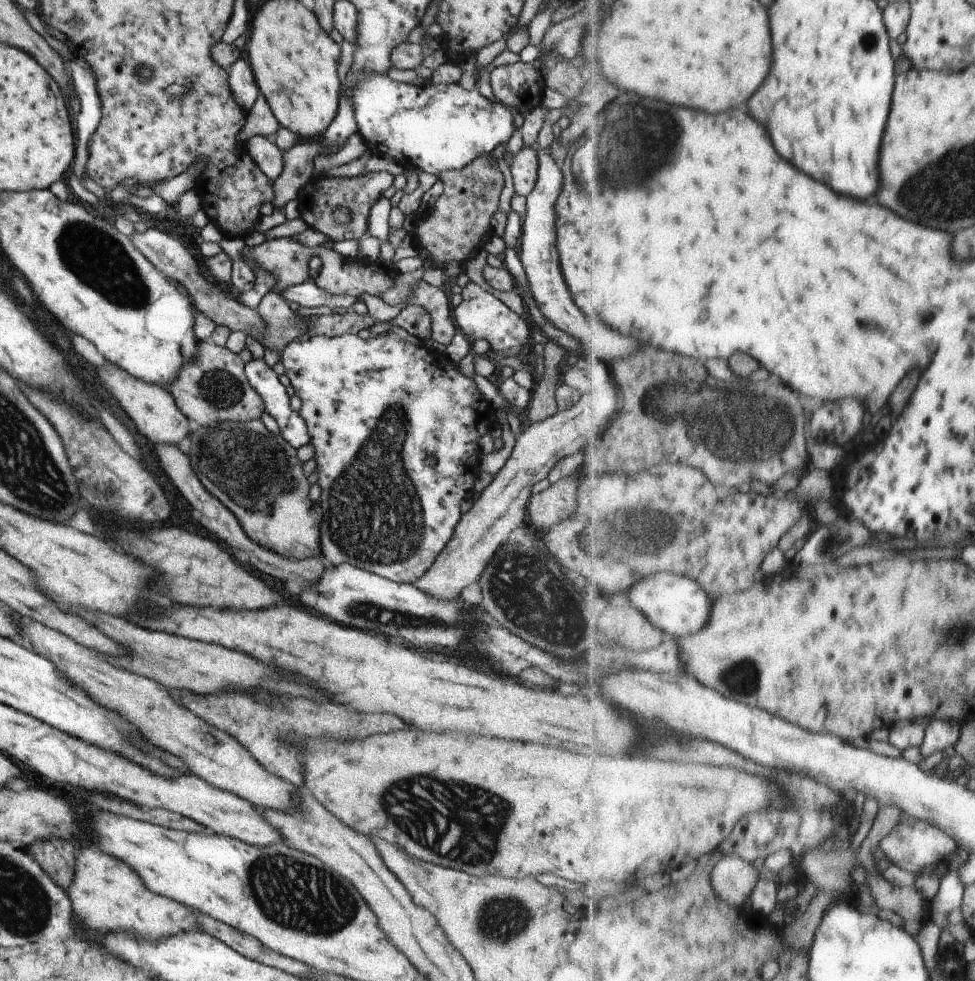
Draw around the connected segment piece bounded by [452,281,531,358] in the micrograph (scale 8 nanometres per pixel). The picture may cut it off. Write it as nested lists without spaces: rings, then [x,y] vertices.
[[[474,281],[466,284],[461,295],[462,302],[458,306],[453,306],[452,311],[458,332],[462,332],[467,340],[472,343],[484,338],[490,343],[488,355],[494,356],[494,358],[519,357],[522,351],[526,350],[524,345],[528,345],[531,341],[526,322],[496,295],[478,286]]]

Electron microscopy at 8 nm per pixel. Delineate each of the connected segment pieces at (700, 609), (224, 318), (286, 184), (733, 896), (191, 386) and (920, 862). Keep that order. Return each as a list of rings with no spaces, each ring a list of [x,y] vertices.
[[[668,571],[654,573],[648,578],[636,582],[631,589],[627,590],[627,594],[633,604],[644,612],[652,624],[655,624],[659,629],[664,629],[666,634],[674,638],[685,637],[704,630],[711,622],[711,612],[714,611],[714,600],[712,600],[712,596],[706,594],[706,590],[701,584],[688,576],[676,576],[675,573],[670,574]]]
[[[147,229],[145,232],[134,231],[129,238],[132,244],[156,267],[169,281],[180,284],[189,294],[198,311],[203,312],[217,325],[228,326],[231,332],[242,331],[262,335],[265,332],[265,322],[259,310],[244,306],[234,297],[224,294],[216,288],[200,270],[194,257],[172,235],[158,229]]]
[[[320,138],[300,140],[291,149],[283,152],[282,174],[273,181],[274,208],[283,209],[290,200],[300,197],[301,188],[314,176],[314,159],[322,152]]]
[[[724,856],[715,864],[711,880],[728,904],[744,908],[760,880],[760,872],[753,863],[737,856]]]
[[[198,340],[196,354],[191,361],[188,361],[176,375],[176,378],[165,386],[165,389],[172,394],[176,400],[177,407],[185,414],[194,425],[211,427],[216,423],[224,421],[254,420],[258,417],[259,412],[263,411],[263,400],[256,394],[252,385],[248,382],[245,375],[245,363],[240,356],[221,347],[209,340]]]
[[[904,814],[904,818],[901,819],[894,832],[882,841],[885,857],[894,865],[918,874],[924,873],[924,868],[928,868],[930,864],[938,865],[943,862],[946,856],[952,856],[959,847],[948,831],[910,814]]]

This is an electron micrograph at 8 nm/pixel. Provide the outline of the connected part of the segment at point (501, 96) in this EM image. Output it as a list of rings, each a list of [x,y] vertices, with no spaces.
[[[518,61],[493,70],[491,87],[500,103],[524,110],[542,104],[546,86],[542,72],[532,63]]]

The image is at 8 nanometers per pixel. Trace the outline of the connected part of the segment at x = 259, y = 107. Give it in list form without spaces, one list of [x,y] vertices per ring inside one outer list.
[[[260,92],[249,114],[247,114],[244,128],[238,132],[236,139],[239,142],[247,142],[253,136],[262,135],[263,137],[267,137],[269,134],[276,134],[279,126],[279,122],[270,110],[265,97]]]

